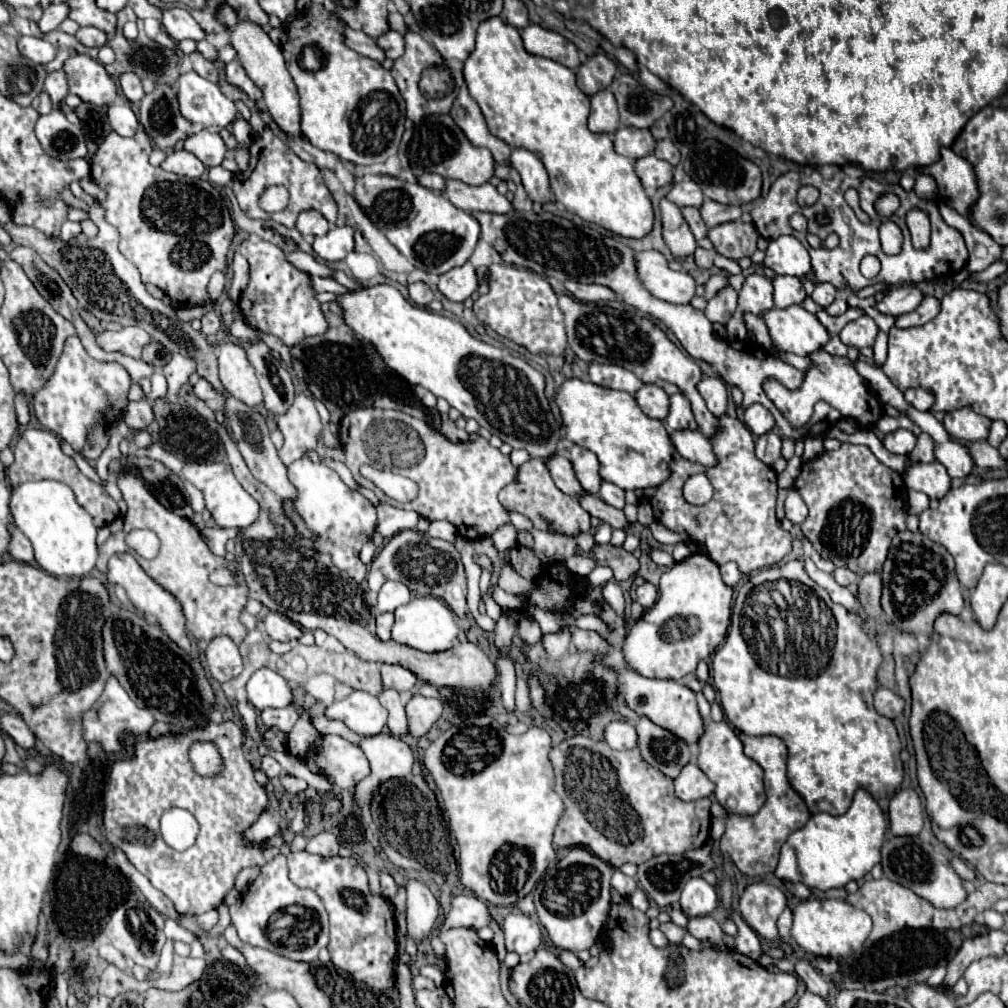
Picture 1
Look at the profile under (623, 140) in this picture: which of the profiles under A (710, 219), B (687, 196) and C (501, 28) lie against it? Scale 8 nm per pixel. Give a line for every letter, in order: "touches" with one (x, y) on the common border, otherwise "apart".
A: apart
B: apart
C: touches (617, 151)

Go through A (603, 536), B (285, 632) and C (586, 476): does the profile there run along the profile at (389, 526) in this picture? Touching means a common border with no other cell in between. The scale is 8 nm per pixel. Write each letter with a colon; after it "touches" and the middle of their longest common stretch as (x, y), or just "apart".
A: apart
B: apart
C: apart

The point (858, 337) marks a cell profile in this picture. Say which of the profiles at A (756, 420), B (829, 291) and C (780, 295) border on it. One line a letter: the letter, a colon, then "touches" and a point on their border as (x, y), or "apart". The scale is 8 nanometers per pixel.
A: apart
B: apart
C: apart

